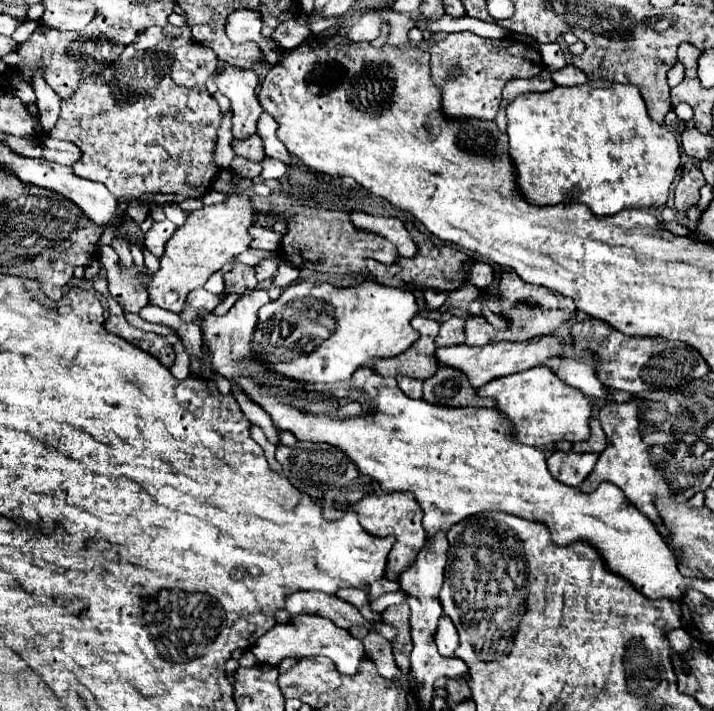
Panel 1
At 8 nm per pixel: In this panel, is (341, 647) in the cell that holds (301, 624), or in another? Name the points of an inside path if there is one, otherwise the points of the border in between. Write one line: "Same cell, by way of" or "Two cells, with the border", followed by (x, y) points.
Same cell, by way of (322, 631)

